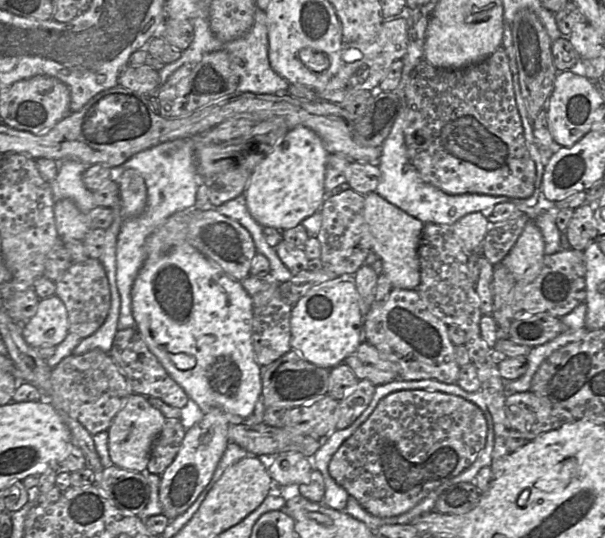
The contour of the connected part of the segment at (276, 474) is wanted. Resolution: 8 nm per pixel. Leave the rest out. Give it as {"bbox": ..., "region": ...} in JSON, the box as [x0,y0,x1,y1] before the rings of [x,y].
{"bbox":[268,452,312,487],"region":[[[284,452],[268,469],[268,473],[275,486],[297,487],[310,479],[312,468],[304,455],[298,452]]]}

